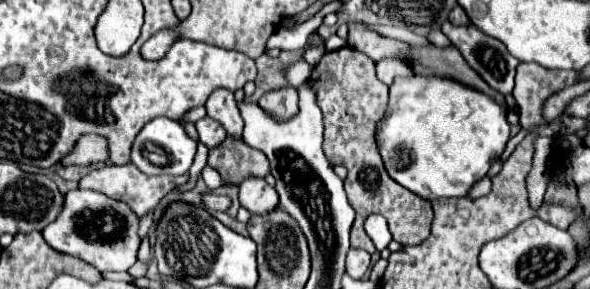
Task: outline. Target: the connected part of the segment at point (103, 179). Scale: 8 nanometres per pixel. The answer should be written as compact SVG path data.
M127 163L127 165L111 165L111 167L101 167L101 169L89 171L79 181L79 189L99 191L99 193L105 193L111 199L125 201L133 209L133 213L141 219L143 215L147 215L149 211L153 211L159 205L159 201L171 189L175 189L175 187L187 183L187 181L189 181L189 175L181 175L181 177L173 177L173 175L145 175L133 163Z

